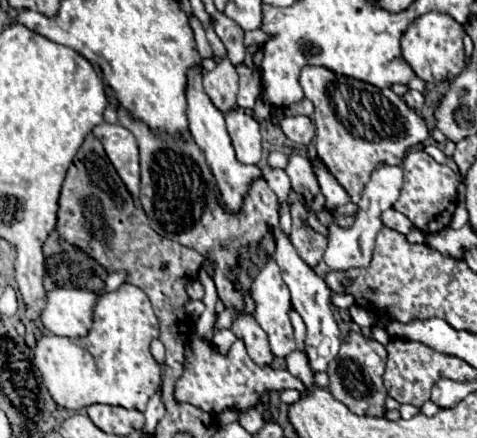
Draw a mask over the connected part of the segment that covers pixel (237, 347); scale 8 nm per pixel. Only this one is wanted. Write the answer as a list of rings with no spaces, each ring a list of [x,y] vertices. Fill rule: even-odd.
[[[192,335],[186,343],[186,353],[184,353],[184,373],[176,381],[174,395],[178,401],[190,403],[206,413],[220,415],[226,409],[232,411],[248,411],[252,409],[260,399],[262,393],[274,393],[274,391],[286,391],[286,389],[296,389],[300,393],[306,393],[306,387],[300,379],[290,375],[288,369],[276,369],[272,365],[260,367],[256,365],[250,355],[244,349],[244,343],[238,339],[226,355],[222,355],[210,341]]]

